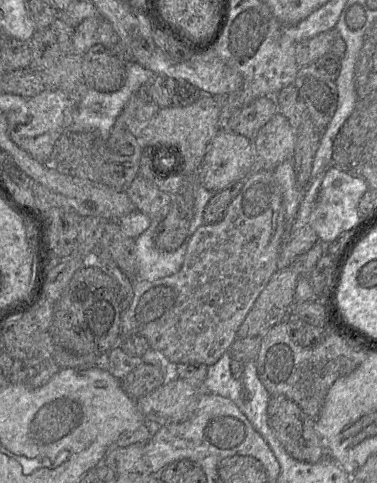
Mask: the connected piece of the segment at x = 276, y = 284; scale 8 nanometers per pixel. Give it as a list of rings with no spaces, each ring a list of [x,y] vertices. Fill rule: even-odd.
[[[317,242],[309,251],[296,258],[290,265],[278,269],[263,291],[258,296],[254,305],[237,331],[237,337],[262,337],[270,328],[281,321],[285,321],[291,314],[291,306],[294,303],[294,293],[297,282],[301,276],[309,278],[310,272],[326,251],[326,244]]]

